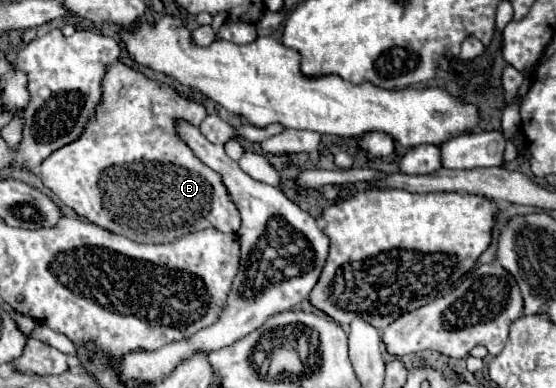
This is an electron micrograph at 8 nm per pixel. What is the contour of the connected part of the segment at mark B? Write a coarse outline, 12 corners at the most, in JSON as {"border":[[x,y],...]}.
{"border":[[123,63],[41,163],[67,207],[137,243],[241,217],[173,133],[205,107]]}

